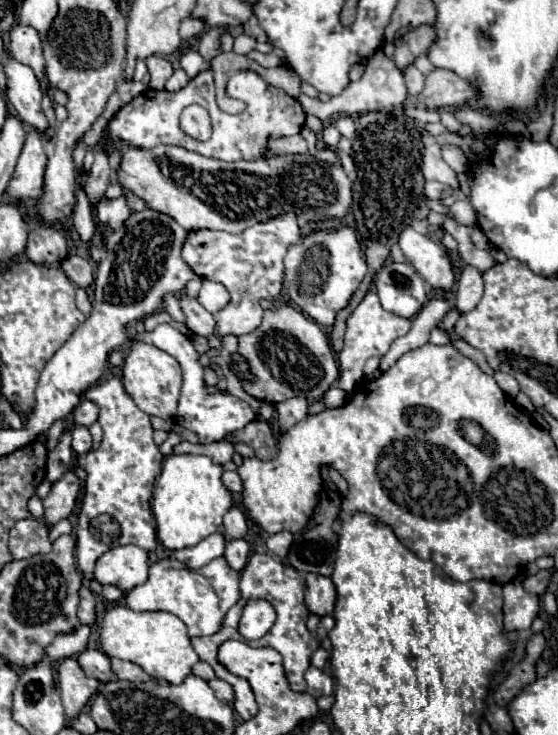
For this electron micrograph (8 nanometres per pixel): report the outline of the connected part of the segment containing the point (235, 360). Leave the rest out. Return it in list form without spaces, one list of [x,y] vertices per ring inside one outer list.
[[[230,354],[228,356],[228,366],[240,380],[254,380],[254,374],[250,372],[250,364],[248,364],[248,360],[244,356]]]

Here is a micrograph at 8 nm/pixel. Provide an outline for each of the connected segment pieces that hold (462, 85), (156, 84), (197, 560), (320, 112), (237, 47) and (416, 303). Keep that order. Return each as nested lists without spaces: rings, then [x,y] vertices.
[[[434,70],[426,76],[424,92],[418,96],[426,108],[456,108],[464,106],[468,100],[476,98],[478,90],[450,70]]]
[[[148,56],[144,62],[146,62],[148,74],[150,74],[150,84],[148,86],[152,90],[160,90],[166,84],[166,80],[170,78],[170,72],[172,72],[170,62],[164,60],[162,56]]]
[[[218,530],[216,534],[210,534],[208,538],[204,538],[196,546],[172,552],[172,558],[184,562],[192,570],[198,570],[198,568],[206,566],[208,562],[212,562],[214,558],[222,556],[224,554],[224,546],[226,546],[226,536],[224,536],[224,532]]]
[[[378,50],[368,62],[366,62],[366,72],[360,80],[350,82],[350,86],[334,96],[330,102],[322,102],[316,98],[310,98],[306,94],[300,94],[298,102],[302,104],[306,114],[318,116],[320,120],[330,120],[336,114],[348,114],[348,116],[356,116],[356,114],[364,114],[364,112],[376,112],[376,110],[394,110],[398,106],[402,106],[402,100],[406,98],[406,84],[404,84],[404,76],[402,72],[396,68],[396,64],[384,56],[382,50]]]
[[[241,34],[234,40],[233,51],[237,54],[247,55],[252,50],[258,52],[270,52],[272,44],[270,42],[257,42],[246,34]]]
[[[388,262],[374,280],[384,310],[412,318],[426,302],[426,288],[410,262]]]

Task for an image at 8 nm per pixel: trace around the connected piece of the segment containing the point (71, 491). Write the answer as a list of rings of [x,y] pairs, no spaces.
[[[66,472],[58,482],[54,482],[50,494],[42,500],[48,512],[48,518],[44,514],[44,522],[48,520],[48,526],[52,526],[58,520],[68,518],[70,512],[74,510],[78,492],[80,492],[80,480],[76,478],[74,472]]]

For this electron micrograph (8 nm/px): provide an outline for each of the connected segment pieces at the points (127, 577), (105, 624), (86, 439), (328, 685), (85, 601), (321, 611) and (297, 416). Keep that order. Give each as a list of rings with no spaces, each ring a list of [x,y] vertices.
[[[118,546],[98,558],[94,578],[128,592],[148,578],[148,552],[138,546]]]
[[[114,606],[102,620],[102,650],[110,658],[120,658],[138,664],[152,678],[180,684],[192,674],[192,666],[200,660],[192,650],[186,624],[170,612],[134,612],[128,606]]]
[[[74,426],[72,428],[72,448],[76,454],[86,454],[92,448],[92,436],[88,428],[84,426]]]
[[[310,666],[308,672],[306,672],[306,684],[308,684],[308,694],[312,694],[314,698],[320,698],[320,696],[326,696],[326,694],[332,694],[334,692],[334,678],[332,676],[326,676],[322,670]]]
[[[88,586],[80,588],[80,608],[78,608],[78,618],[82,624],[86,626],[94,626],[96,624],[96,596],[92,594],[92,590]]]
[[[306,574],[304,602],[310,614],[316,614],[320,618],[332,614],[334,602],[336,602],[336,588],[332,580],[326,576],[318,576],[318,574]]]
[[[290,398],[288,402],[276,404],[276,410],[278,410],[280,430],[288,430],[308,414],[308,402],[306,398]]]

